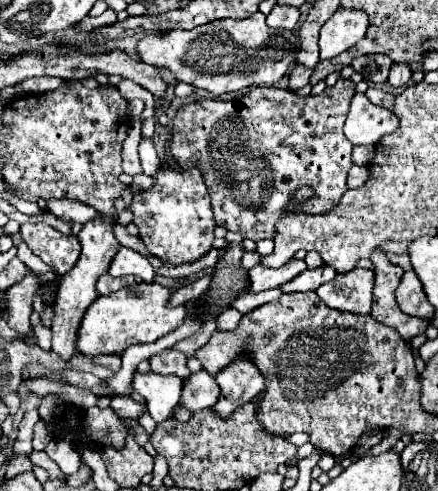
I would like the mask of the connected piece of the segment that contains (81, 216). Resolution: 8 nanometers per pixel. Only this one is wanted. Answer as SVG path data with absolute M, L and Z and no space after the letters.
M48 199L46 203L48 203L48 211L50 213L54 213L56 217L66 219L66 221L88 223L88 221L100 217L100 213L94 207L84 205L80 201L72 201L72 199Z

